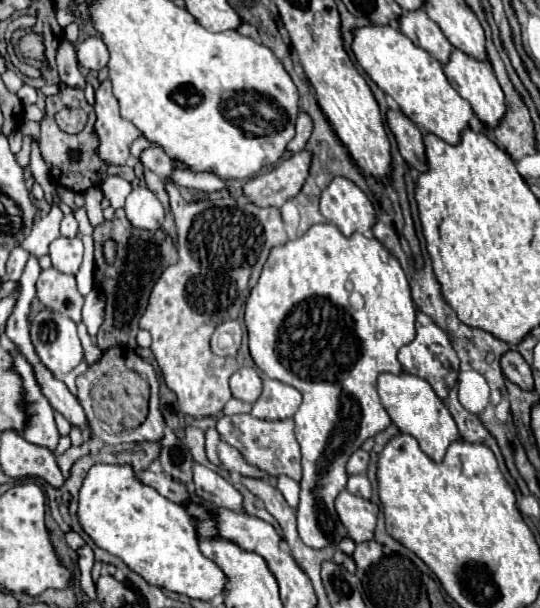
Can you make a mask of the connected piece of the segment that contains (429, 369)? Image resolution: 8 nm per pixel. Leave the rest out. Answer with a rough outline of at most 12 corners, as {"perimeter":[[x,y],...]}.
{"perimeter":[[426,314],[402,346],[402,370],[430,382],[438,398],[456,384],[460,360]]}

